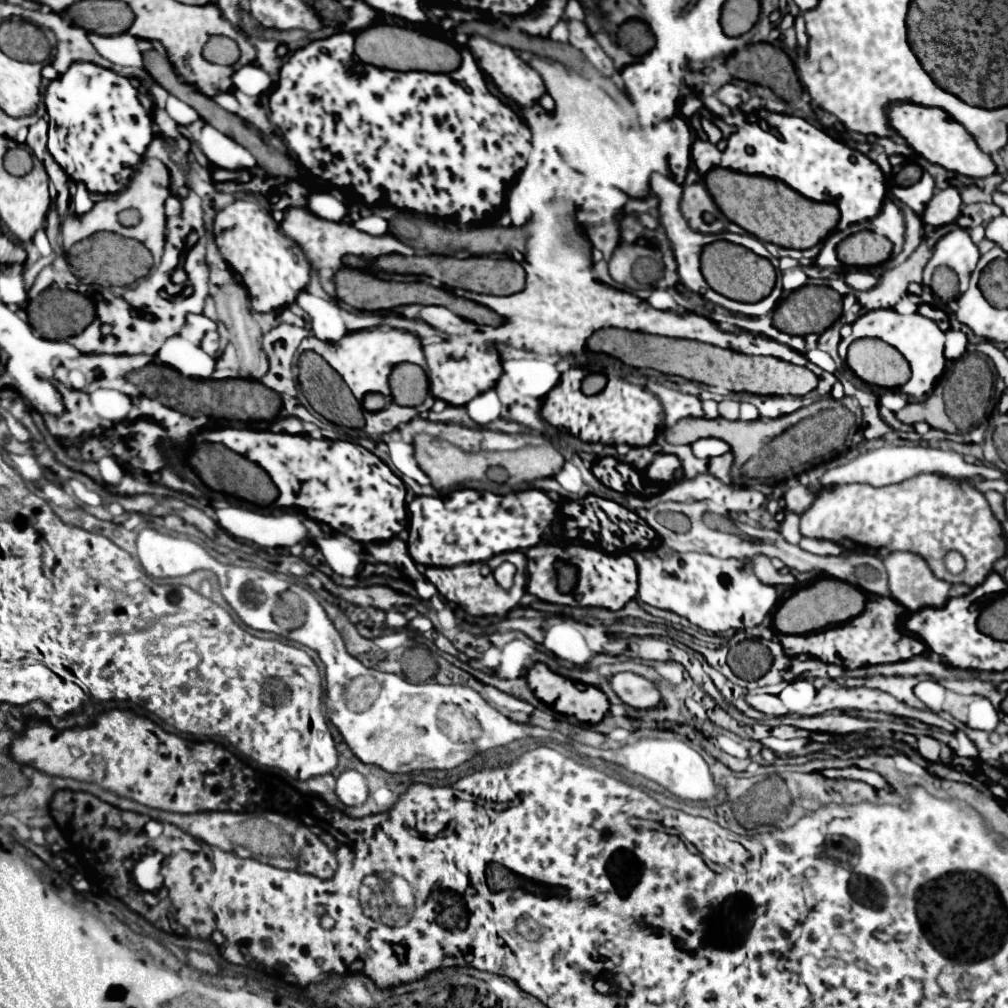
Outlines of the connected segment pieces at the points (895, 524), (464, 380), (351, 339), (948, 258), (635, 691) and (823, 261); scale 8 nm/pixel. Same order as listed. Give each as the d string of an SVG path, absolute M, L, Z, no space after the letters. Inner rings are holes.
M915 475L899 485L891 487L871 487L871 485L835 485L835 487L823 487L821 493L815 497L813 505L801 515L801 535L803 537L815 537L815 539L827 539L851 553L869 553L875 557L887 557L891 551L913 551L919 553L931 571L949 583L965 583L969 587L977 587L987 579L987 575L993 571L993 565L1005 557L1007 553L1007 539L1003 535L1001 523L993 515L987 499L983 493L971 483L971 479L951 479L941 475ZM947 551L959 551L967 567L959 575L951 575L943 567L943 555Z
M443 341L437 345L425 345L425 359L429 367L429 383L431 393L449 405L467 405L473 397L495 387L499 377L503 375L501 355L495 347L475 347L469 343L451 343Z
M377 327L377 329L365 329L365 331L353 331L339 339L339 343L323 343L317 337L307 337L301 341L301 351L311 349L319 353L349 385L353 395L361 401L367 393L383 393L389 395L389 375L395 365L403 361L415 361L421 363L423 359L423 345L421 339L411 331L401 331L393 327Z
M955 227L953 231L949 231L937 241L935 251L925 267L925 273L929 277L929 273L939 265L951 267L961 279L961 293L963 293L969 287L969 277L979 257L981 257L979 247L973 243L969 231L963 227Z
M617 673L609 679L611 689L617 693L617 697L635 709L649 709L659 705L661 695L655 687L655 683L647 681L641 675L635 673Z
M854 224L847 229L836 231L826 240L821 253L815 259L815 265L820 268L840 269L844 265L837 258L836 246L854 232Z

